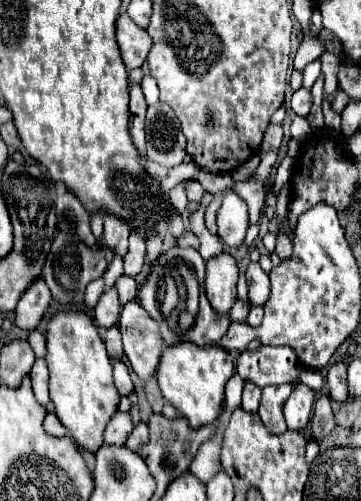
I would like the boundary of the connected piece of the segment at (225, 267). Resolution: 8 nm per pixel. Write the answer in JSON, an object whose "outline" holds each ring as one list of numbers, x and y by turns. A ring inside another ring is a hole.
{"outline":[[221,252,207,260,205,292,217,314,229,314,231,304,237,298,237,276,239,268,229,252]]}

